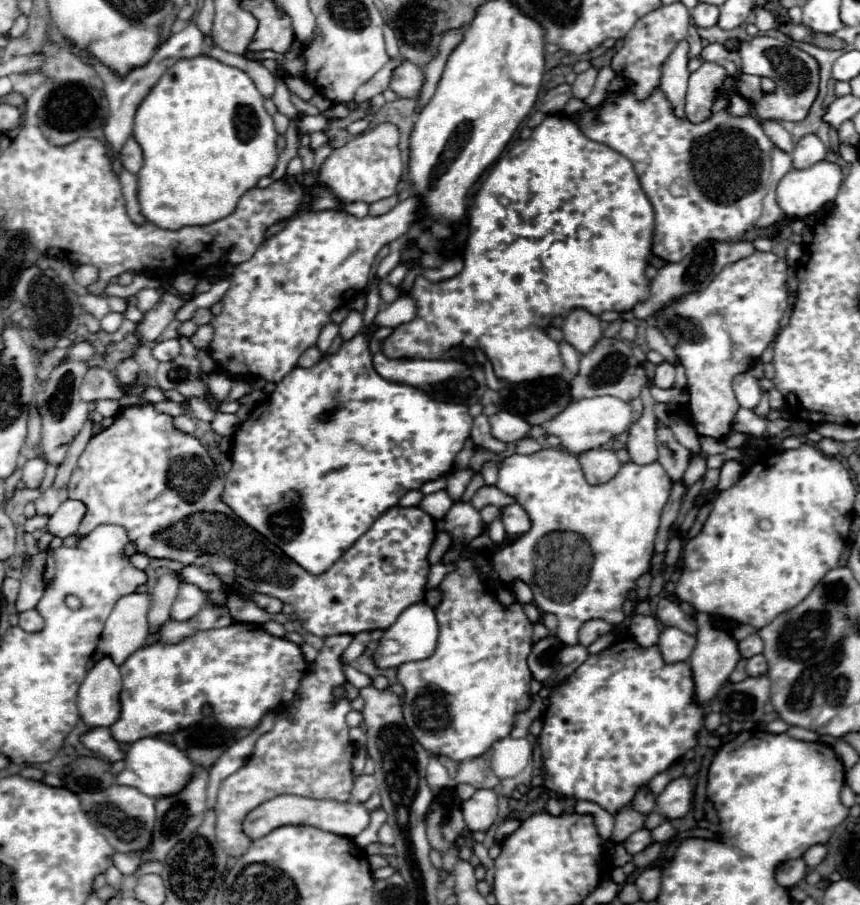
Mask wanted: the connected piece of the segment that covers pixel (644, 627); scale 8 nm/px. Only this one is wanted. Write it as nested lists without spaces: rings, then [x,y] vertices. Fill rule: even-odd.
[[[633,616],[629,632],[635,638],[635,642],[643,648],[655,646],[659,640],[659,624],[653,616]]]

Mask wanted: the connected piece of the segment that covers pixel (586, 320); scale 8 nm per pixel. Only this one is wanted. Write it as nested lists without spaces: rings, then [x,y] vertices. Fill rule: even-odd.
[[[575,310],[565,316],[561,330],[565,334],[565,340],[581,354],[591,352],[593,346],[603,338],[601,320],[583,310]]]

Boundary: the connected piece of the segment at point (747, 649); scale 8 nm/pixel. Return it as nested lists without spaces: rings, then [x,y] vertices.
[[[751,634],[743,642],[739,642],[739,652],[743,658],[751,658],[755,654],[761,654],[761,650],[763,650],[763,642],[755,634]]]

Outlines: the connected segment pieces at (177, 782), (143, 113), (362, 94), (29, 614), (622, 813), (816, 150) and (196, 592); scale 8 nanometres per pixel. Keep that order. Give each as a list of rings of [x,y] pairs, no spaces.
[[[149,736],[129,746],[125,754],[125,770],[117,776],[117,784],[133,786],[153,798],[171,796],[171,792],[179,792],[179,788],[187,784],[187,776],[191,776],[191,768],[195,768],[193,762],[175,744]]]
[[[209,56],[179,60],[161,76],[137,108],[133,138],[143,150],[143,168],[137,174],[141,214],[163,230],[207,226],[229,216],[241,196],[257,186],[259,178],[273,174],[281,152],[273,118],[263,108],[263,96],[253,80],[243,70],[225,66]]]
[[[401,58],[397,60],[389,60],[369,82],[365,82],[357,92],[355,92],[355,102],[357,104],[363,104],[363,102],[369,102],[373,96],[385,92],[389,88],[389,80],[391,80],[391,72],[393,68],[401,62]]]
[[[27,610],[19,614],[19,626],[25,632],[39,632],[45,626],[45,620],[41,618],[41,614],[37,610]]]
[[[627,806],[615,814],[615,828],[613,828],[613,842],[627,840],[633,832],[641,830],[645,826],[645,814],[637,812],[633,806]]]
[[[809,134],[809,136],[803,136],[797,144],[795,144],[795,150],[791,152],[791,158],[793,158],[793,168],[797,170],[805,170],[821,160],[825,160],[827,156],[827,150],[823,146],[823,142]]]
[[[181,584],[179,594],[171,606],[171,620],[185,622],[191,620],[203,606],[207,604],[207,596],[193,584]]]

